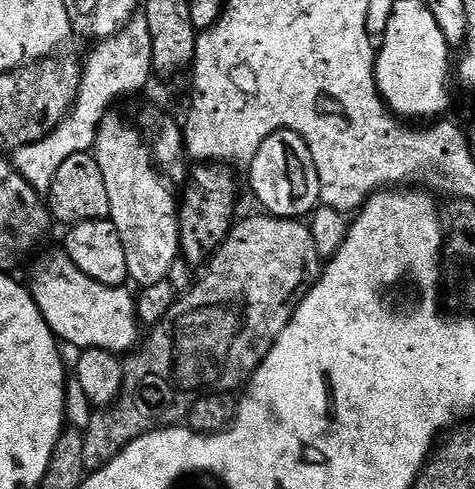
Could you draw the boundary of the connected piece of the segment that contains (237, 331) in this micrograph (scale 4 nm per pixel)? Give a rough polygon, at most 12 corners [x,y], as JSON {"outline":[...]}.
{"outline":[[239,218],[83,430],[93,473],[245,388],[324,270]]}

